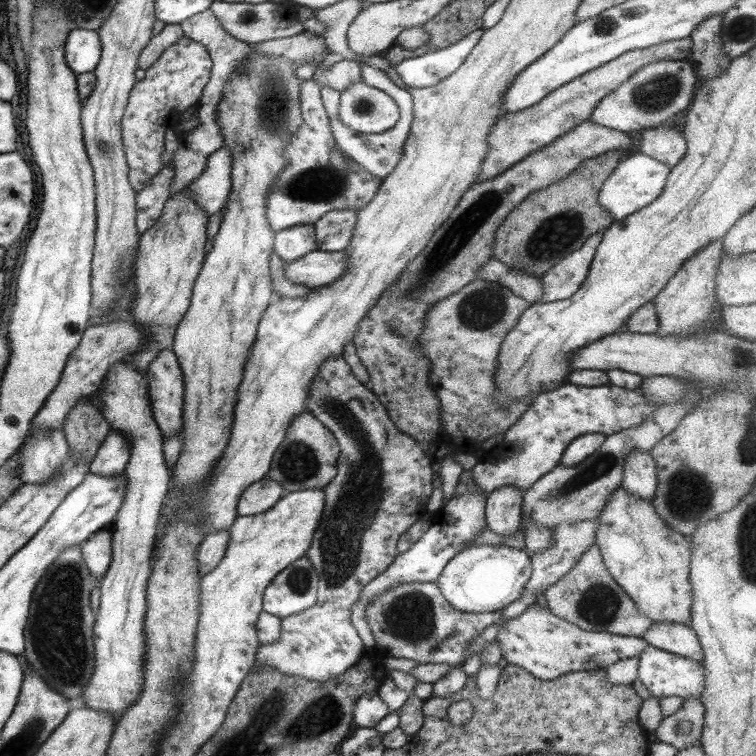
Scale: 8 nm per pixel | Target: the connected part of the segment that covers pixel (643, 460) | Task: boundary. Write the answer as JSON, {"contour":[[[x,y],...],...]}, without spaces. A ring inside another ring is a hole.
{"contour":[[[633,451],[623,461],[620,486],[630,494],[646,501],[652,499],[656,489],[656,462],[647,451]]]}

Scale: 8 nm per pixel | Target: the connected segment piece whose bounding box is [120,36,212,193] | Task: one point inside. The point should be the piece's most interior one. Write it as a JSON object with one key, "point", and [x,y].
{"point":[174,82]}

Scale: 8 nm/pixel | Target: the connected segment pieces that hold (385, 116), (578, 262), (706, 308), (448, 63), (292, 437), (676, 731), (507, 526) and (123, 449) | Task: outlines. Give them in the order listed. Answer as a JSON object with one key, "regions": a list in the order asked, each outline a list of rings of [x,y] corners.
{"regions":[[[[361,82],[349,84],[339,94],[337,119],[349,131],[380,134],[399,121],[398,106],[381,90]]],[[[597,231],[591,236],[587,237],[587,240],[573,252],[566,254],[563,258],[553,262],[553,266],[548,268],[540,277],[542,284],[543,294],[540,300],[541,302],[553,302],[556,300],[563,300],[569,298],[572,294],[577,292],[577,289],[581,286],[581,283],[585,280],[589,271],[589,265],[593,260],[597,245],[602,239],[602,232]]],[[[721,239],[710,242],[705,248],[688,258],[679,270],[665,283],[665,286],[652,298],[657,315],[657,335],[677,335],[680,332],[695,329],[707,323],[714,303],[716,266],[720,259],[722,247]]],[[[481,28],[470,32],[445,49],[407,58],[394,67],[395,72],[410,88],[423,89],[434,86],[459,68],[477,44],[483,31],[484,29]]],[[[307,410],[298,412],[285,431],[283,440],[273,452],[266,478],[284,488],[283,494],[323,488],[336,473],[336,458],[339,447],[333,435]]],[[[700,696],[683,698],[681,708],[661,719],[651,739],[674,746],[677,750],[689,745],[700,744],[700,732],[703,728],[704,708]]],[[[501,485],[487,493],[484,519],[489,532],[507,538],[519,530],[520,506],[524,491],[513,485]]],[[[111,429],[102,440],[88,471],[94,475],[109,476],[124,472],[130,459],[130,442],[125,435]]]]}

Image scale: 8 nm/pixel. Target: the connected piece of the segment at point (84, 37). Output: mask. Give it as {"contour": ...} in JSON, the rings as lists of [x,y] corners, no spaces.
{"contour":[[[76,26],[71,28],[63,46],[63,58],[73,74],[92,72],[100,58],[100,38],[97,31]]]}

